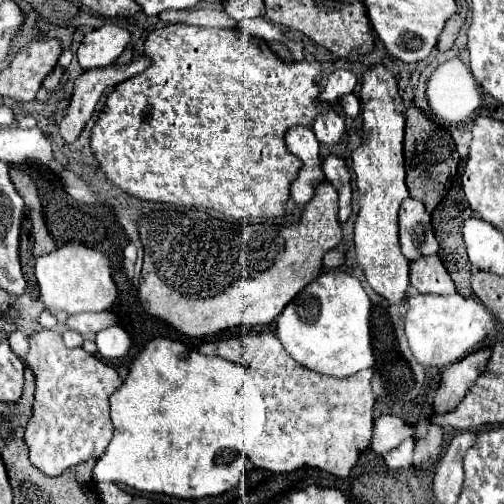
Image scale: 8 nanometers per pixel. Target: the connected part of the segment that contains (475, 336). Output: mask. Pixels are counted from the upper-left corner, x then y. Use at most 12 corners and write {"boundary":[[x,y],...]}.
{"boundary":[[411,295],[405,335],[425,367],[447,367],[495,341],[477,301]]}

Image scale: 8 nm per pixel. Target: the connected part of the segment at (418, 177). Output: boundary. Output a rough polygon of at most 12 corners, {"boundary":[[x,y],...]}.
{"boundary":[[407,111],[405,171],[431,213],[459,155],[443,127]]}

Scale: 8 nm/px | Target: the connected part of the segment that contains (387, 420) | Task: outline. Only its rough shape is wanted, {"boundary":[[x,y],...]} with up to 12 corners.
{"boundary":[[395,415],[375,419],[371,449],[385,453],[409,439]]}

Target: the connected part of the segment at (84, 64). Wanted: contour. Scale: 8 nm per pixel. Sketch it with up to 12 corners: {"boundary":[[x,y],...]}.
{"boundary":[[103,25],[77,49],[81,69],[107,67],[129,43],[129,33]]}

